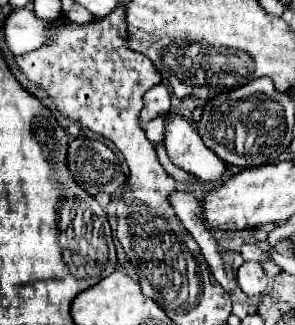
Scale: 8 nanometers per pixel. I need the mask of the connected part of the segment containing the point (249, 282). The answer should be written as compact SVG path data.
M254 261L242 263L242 267L238 269L238 287L248 297L262 295L266 285L268 285L268 277L266 277L266 273L264 273L260 263L254 263Z

